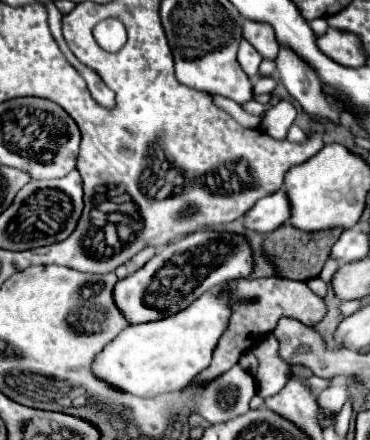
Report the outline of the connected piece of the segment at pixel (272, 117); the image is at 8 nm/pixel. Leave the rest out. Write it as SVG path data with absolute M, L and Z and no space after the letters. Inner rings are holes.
M282 100L278 106L274 106L266 112L261 128L272 138L282 140L282 138L286 138L286 132L292 126L294 118L296 118L296 108L290 102Z

